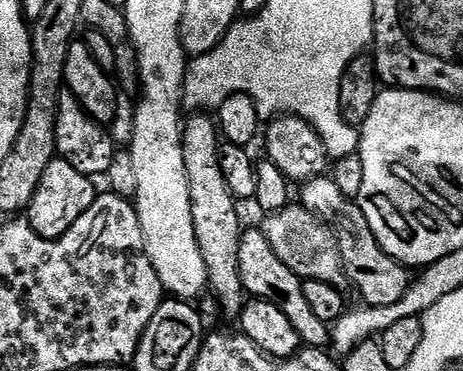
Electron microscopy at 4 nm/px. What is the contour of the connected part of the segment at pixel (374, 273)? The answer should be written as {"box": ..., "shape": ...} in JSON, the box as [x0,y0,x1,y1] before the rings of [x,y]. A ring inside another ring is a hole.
{"box":[300,177,411,306],"shape":[[[332,177],[313,178],[300,187],[300,205],[306,206],[312,214],[323,219],[333,227],[337,235],[339,252],[345,261],[345,276],[355,289],[361,293],[363,302],[368,306],[386,306],[403,300],[411,283],[410,267],[396,262],[379,244],[375,232],[371,232],[367,216],[363,216],[360,205],[352,198],[345,198],[339,187],[333,183]]]}

